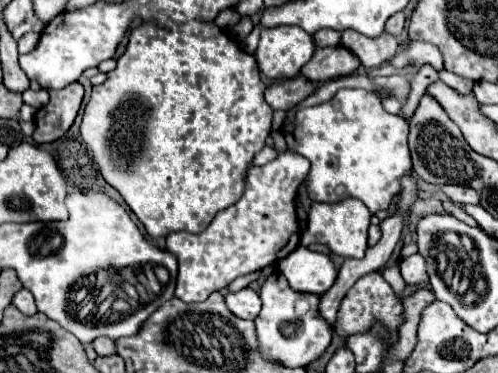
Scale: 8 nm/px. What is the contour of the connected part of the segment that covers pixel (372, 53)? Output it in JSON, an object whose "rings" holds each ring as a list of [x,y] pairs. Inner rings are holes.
{"rings":[[[345,30],[341,32],[341,46],[351,50],[365,68],[377,68],[397,54],[399,40],[387,32],[383,32],[379,38],[367,38],[359,32]]]}

